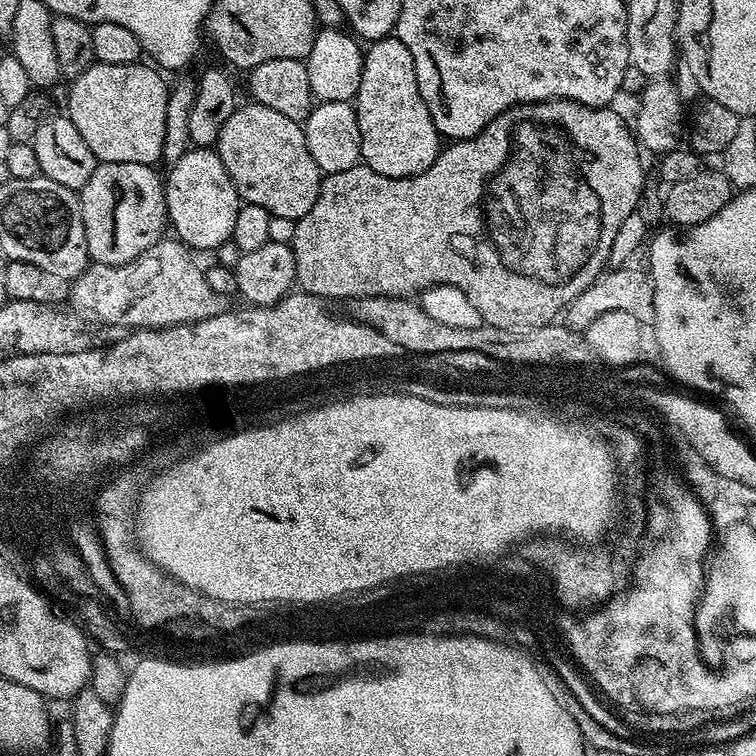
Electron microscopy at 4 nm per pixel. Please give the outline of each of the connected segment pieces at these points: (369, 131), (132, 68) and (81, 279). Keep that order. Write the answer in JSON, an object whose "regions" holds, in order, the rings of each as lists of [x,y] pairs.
{"regions":[[[[395,35],[367,45],[354,107],[361,131],[360,159],[370,170],[401,180],[422,174],[436,161],[442,137],[434,126],[434,118],[430,118],[430,110],[426,110],[426,102],[422,102],[414,58]]],[[[97,62],[77,80],[71,81],[66,114],[74,126],[78,126],[78,134],[82,134],[97,161],[155,165],[161,159],[170,88],[168,84],[164,85],[163,78],[159,76],[161,73],[152,68],[147,68],[144,62],[126,66]]],[[[165,238],[150,246],[138,258],[126,262],[122,266],[106,266],[89,263],[83,274],[71,281],[72,304],[81,317],[89,316],[97,320],[100,326],[115,326],[121,330],[143,330],[146,328],[169,328],[175,324],[193,324],[225,311],[226,300],[210,290],[210,282],[204,277],[205,269],[196,265],[196,260],[185,245],[175,238]]]]}

